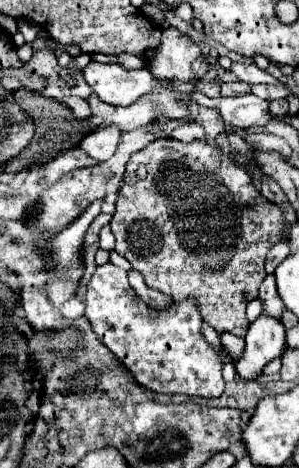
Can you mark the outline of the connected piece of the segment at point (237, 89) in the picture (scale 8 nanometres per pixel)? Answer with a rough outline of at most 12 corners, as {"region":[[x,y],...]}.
{"region":[[220,81],[222,97],[238,97],[250,91],[244,81]]}

